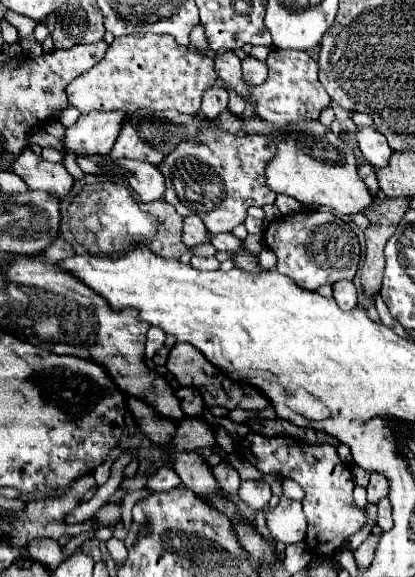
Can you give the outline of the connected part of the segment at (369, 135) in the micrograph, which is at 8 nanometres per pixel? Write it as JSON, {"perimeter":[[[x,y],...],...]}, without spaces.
{"perimeter":[[[357,126],[355,138],[357,138],[363,158],[373,168],[381,168],[381,164],[389,162],[389,156],[393,154],[393,150],[389,148],[385,136],[381,132],[377,132],[373,126]]]}

